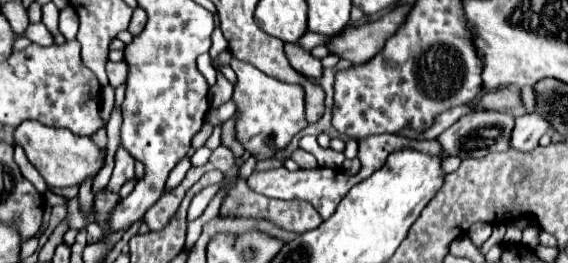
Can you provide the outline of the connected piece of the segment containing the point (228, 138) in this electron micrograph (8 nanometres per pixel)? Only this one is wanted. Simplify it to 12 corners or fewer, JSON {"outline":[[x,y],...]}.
{"outline":[[236,115],[222,125],[222,145],[236,157],[244,145],[236,139]]}

